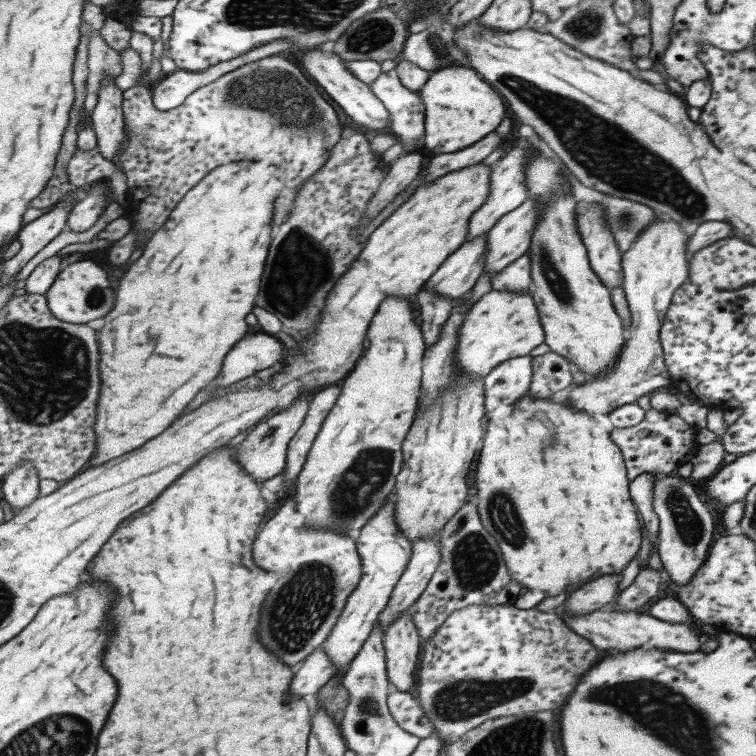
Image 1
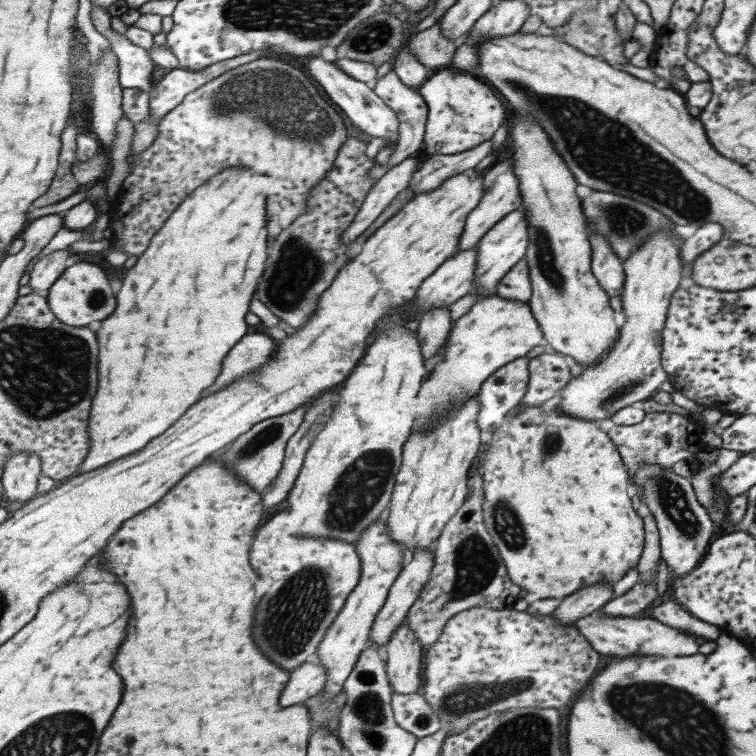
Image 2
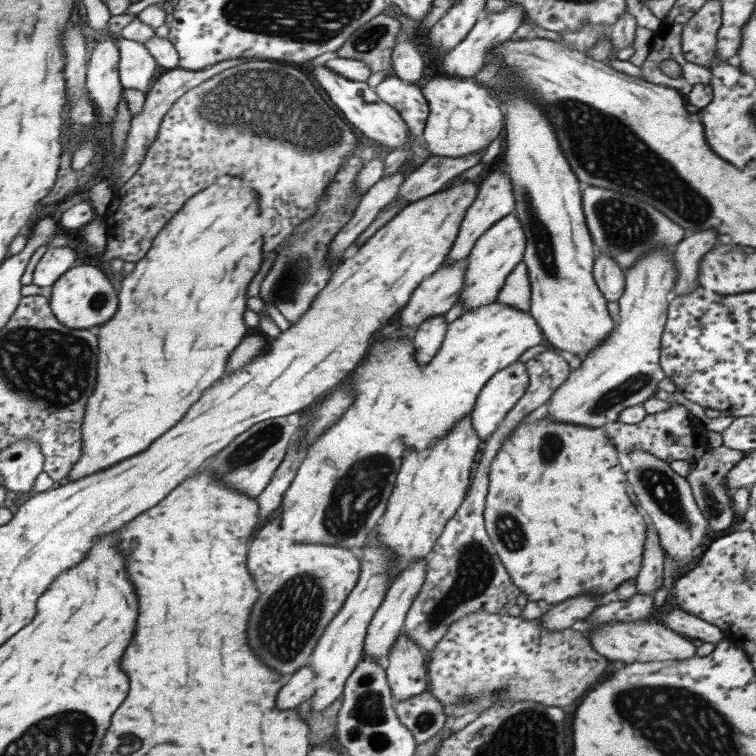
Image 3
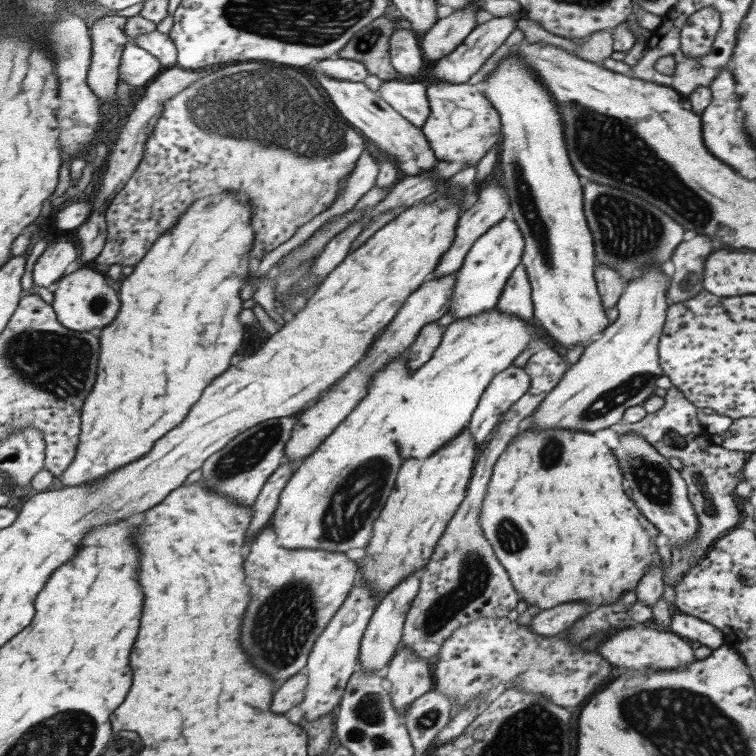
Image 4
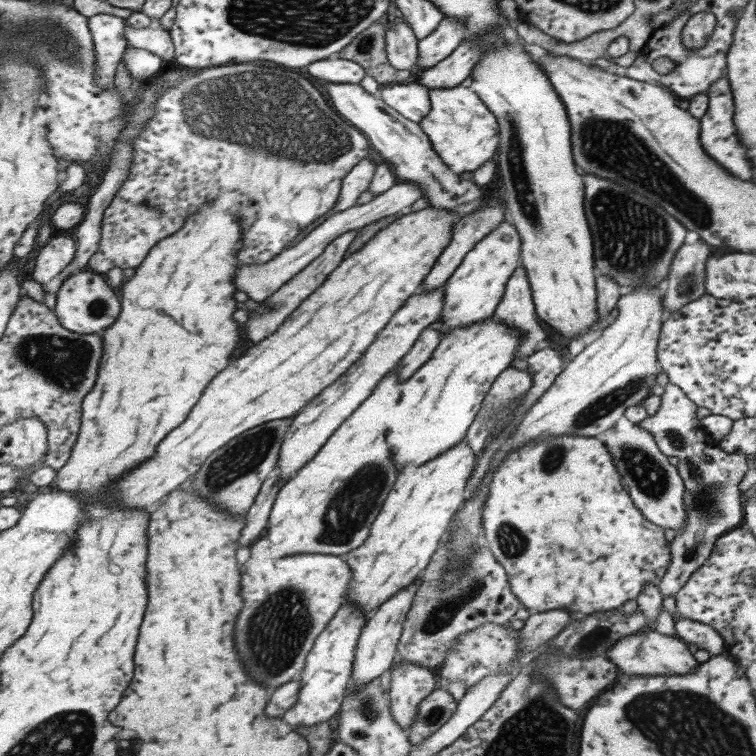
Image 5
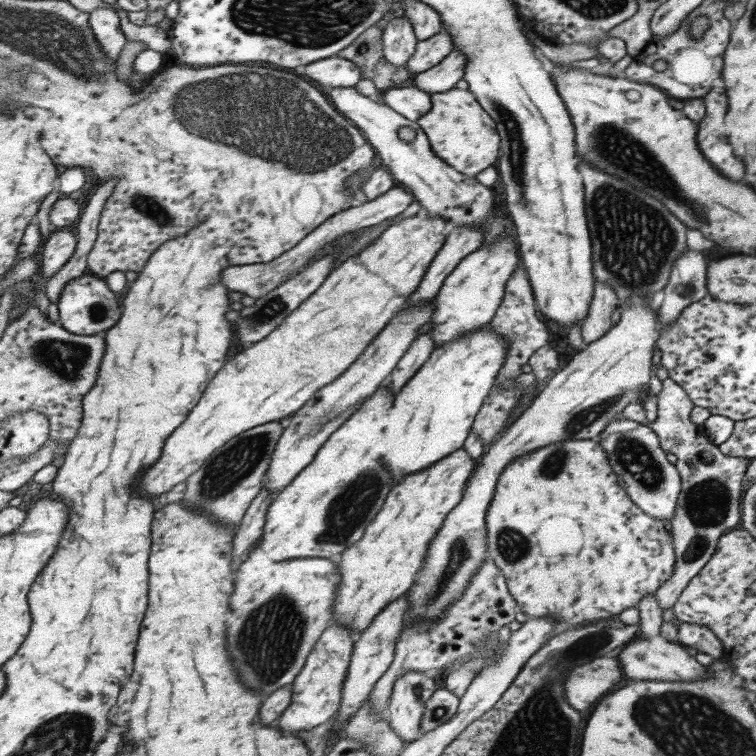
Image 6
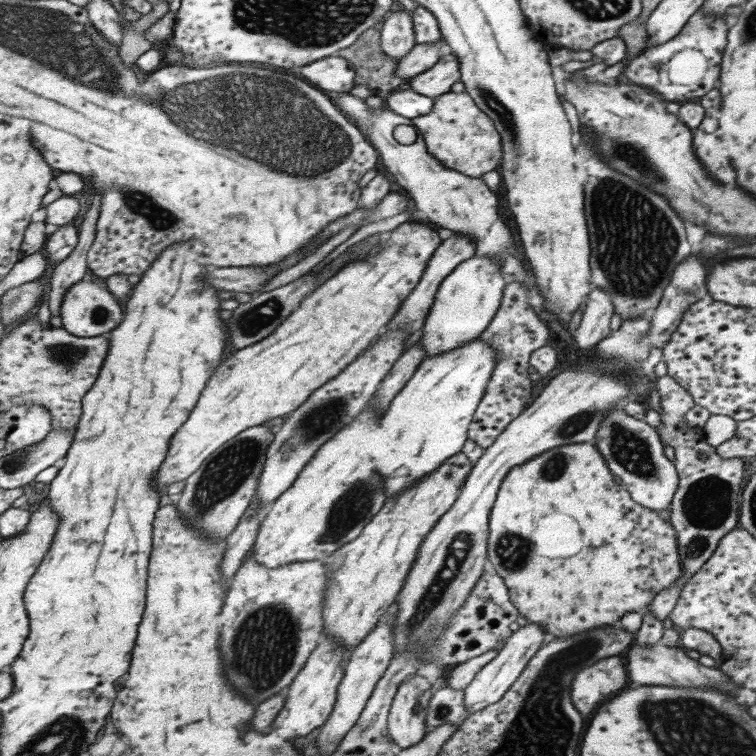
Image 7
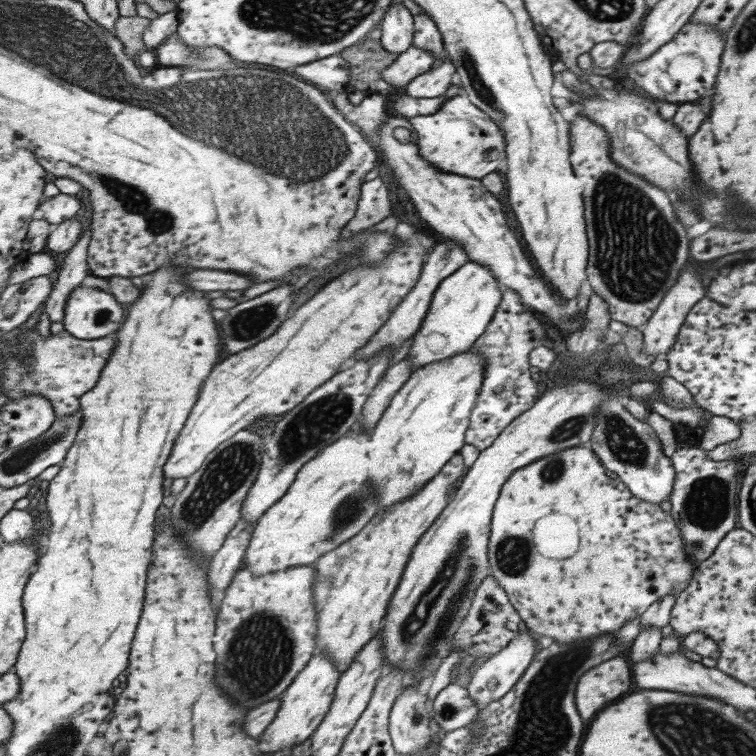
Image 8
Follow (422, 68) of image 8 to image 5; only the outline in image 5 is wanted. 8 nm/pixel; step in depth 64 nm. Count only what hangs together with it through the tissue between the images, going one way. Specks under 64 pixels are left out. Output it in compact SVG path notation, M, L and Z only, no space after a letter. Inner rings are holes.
M445 18L431 36L419 41L417 68L433 68L453 54L467 38L465 22L455 18Z

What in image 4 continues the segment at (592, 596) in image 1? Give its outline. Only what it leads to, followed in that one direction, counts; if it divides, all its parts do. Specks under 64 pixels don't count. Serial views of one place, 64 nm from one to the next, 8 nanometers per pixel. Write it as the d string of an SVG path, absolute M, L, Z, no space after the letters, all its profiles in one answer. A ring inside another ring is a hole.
M575 602L575 604L563 604L550 610L535 611L533 620L529 623L530 628L539 636L557 636L573 627L585 610L587 606Z

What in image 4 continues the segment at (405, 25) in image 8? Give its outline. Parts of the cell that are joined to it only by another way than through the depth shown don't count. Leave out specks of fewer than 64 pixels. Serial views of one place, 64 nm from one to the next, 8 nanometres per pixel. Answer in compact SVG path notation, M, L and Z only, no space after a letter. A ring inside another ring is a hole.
M397 28L391 35L391 60L395 70L403 76L417 76L425 60L421 38L413 31Z

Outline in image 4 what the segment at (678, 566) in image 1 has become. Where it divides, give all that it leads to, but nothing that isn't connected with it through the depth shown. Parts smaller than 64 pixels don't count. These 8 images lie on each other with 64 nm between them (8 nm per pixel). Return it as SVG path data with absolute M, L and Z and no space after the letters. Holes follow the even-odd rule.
M610 427L597 430L593 435L611 450L622 470L625 486L631 491L635 504L638 505L643 516L659 530L659 534L667 537L667 543L673 547L695 538L697 535L695 531L699 531L699 522L691 502L687 500L687 486L680 472L673 469L667 463L667 459L641 435L623 433L617 436Z

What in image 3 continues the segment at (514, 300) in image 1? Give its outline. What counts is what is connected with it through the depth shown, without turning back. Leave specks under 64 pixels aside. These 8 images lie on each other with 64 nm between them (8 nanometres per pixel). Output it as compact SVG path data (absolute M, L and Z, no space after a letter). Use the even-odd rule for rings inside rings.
M499 301L475 308L473 311L463 312L459 318L450 323L441 350L430 363L424 365L423 380L415 384L415 400L411 400L411 416L407 416L407 450L413 446L425 451L433 444L437 444L437 440L447 436L458 422L472 414L479 394L491 377L517 362L529 348L543 344L543 336L542 328L531 312L511 308Z

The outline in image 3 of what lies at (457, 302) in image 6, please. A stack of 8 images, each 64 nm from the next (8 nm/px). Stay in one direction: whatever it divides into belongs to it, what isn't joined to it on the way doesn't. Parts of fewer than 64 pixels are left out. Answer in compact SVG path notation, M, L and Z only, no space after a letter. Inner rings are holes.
M514 212L491 227L478 240L474 251L468 256L471 266L467 267L466 286L463 287L463 294L459 300L465 308L465 312L497 302L506 280L510 278L510 274L518 267L518 264L524 262L525 254L526 229L523 228L522 221Z

